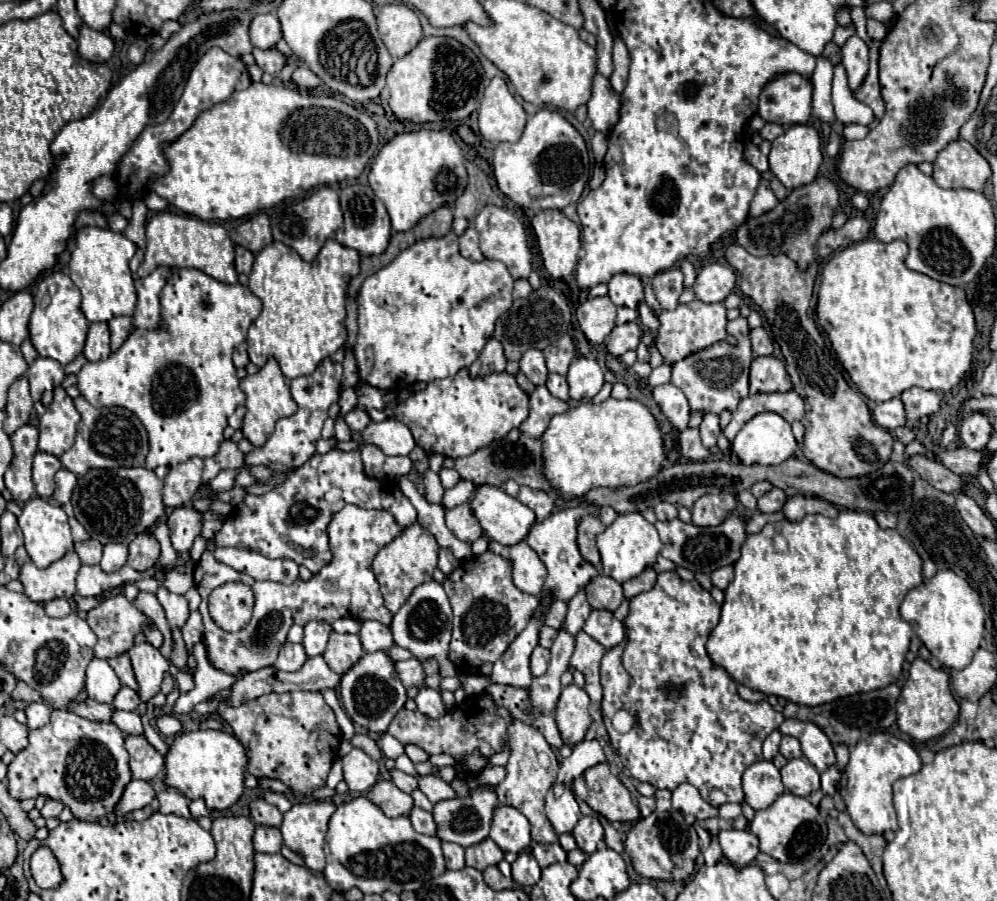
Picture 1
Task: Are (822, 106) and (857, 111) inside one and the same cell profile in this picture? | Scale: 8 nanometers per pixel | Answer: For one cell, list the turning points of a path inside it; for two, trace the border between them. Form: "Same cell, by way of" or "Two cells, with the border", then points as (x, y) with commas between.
Two cells, with the border (834, 65), (834, 76), (832, 81), (832, 103), (834, 113), (836, 116), (836, 121)

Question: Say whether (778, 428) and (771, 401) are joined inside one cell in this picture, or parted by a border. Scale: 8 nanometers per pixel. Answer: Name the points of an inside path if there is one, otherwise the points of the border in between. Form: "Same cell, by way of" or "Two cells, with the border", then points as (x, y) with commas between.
Two cells, with the border (731, 442), (745, 425), (745, 422), (748, 422), (753, 416), (761, 412), (775, 412), (775, 414), (779, 414), (779, 416), (782, 416), (790, 423)

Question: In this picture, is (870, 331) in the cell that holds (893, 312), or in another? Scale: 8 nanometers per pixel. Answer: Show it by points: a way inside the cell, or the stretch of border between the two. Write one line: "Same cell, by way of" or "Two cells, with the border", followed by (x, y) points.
Same cell, by way of (877, 318)

